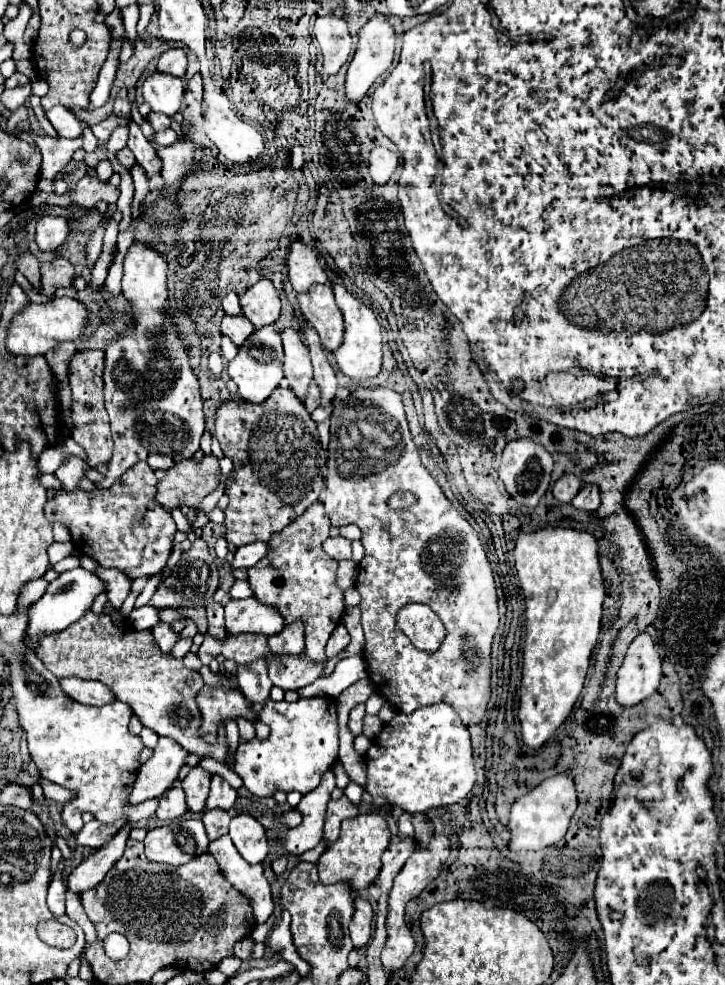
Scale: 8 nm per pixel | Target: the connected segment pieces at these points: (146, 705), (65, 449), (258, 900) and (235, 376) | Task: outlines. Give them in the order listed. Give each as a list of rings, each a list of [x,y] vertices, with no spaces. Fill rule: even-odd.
[[[94,612],[86,614],[62,630],[62,634],[54,634],[54,638],[44,638],[42,646],[38,646],[36,656],[44,662],[44,666],[56,676],[78,676],[104,682],[118,700],[132,706],[134,714],[142,720],[142,724],[154,730],[158,736],[168,736],[176,740],[186,752],[214,758],[222,764],[228,760],[228,738],[226,730],[218,730],[218,738],[214,744],[206,742],[200,736],[202,714],[196,704],[196,696],[202,690],[202,676],[194,670],[188,670],[182,660],[172,654],[164,654],[150,634],[150,630],[134,632],[128,620],[122,626],[114,626],[108,614],[96,616]]]
[[[66,438],[62,444],[50,446],[50,448],[46,448],[46,450],[38,456],[38,470],[40,470],[42,474],[54,474],[54,472],[58,470],[58,466],[60,466],[68,456],[78,456],[78,458],[86,460],[84,448],[80,448],[72,438]]]
[[[228,834],[210,842],[208,852],[216,858],[224,878],[230,880],[232,886],[236,886],[242,894],[246,894],[252,900],[256,922],[258,924],[266,922],[274,910],[274,902],[270,886],[262,874],[262,864],[244,862],[244,858],[238,854]]]
[[[264,326],[254,330],[244,340],[244,344],[238,350],[238,356],[228,364],[228,374],[236,382],[240,398],[258,404],[258,402],[264,402],[284,378],[282,366],[284,366],[284,350],[282,350],[280,332],[274,326]]]

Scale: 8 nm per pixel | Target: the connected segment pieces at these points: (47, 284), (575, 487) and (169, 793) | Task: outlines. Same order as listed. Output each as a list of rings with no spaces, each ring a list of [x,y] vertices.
[[[56,258],[50,262],[42,264],[42,288],[46,296],[52,296],[56,288],[60,286],[74,286],[76,278],[76,268],[66,260],[66,258]]]
[[[564,474],[562,478],[558,478],[552,486],[552,494],[558,502],[570,502],[574,498],[574,494],[578,494],[582,482],[578,476],[574,474]]]
[[[174,786],[174,788],[166,790],[166,792],[160,796],[160,806],[158,806],[158,810],[156,810],[156,818],[160,818],[160,820],[178,820],[178,818],[182,818],[186,812],[188,812],[186,794],[184,794],[182,788]]]

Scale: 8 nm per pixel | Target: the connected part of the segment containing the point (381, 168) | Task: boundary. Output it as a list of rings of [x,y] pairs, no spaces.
[[[378,146],[378,148],[374,148],[374,150],[370,152],[368,164],[370,164],[370,176],[374,178],[374,182],[384,184],[384,182],[390,180],[392,172],[396,170],[396,166],[398,166],[398,156],[396,156],[392,150]]]

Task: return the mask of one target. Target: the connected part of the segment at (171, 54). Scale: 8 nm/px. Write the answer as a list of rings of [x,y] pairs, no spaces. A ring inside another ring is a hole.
[[[170,48],[158,60],[160,72],[168,72],[178,78],[182,78],[186,74],[186,66],[188,66],[188,56],[186,56],[184,48]]]

